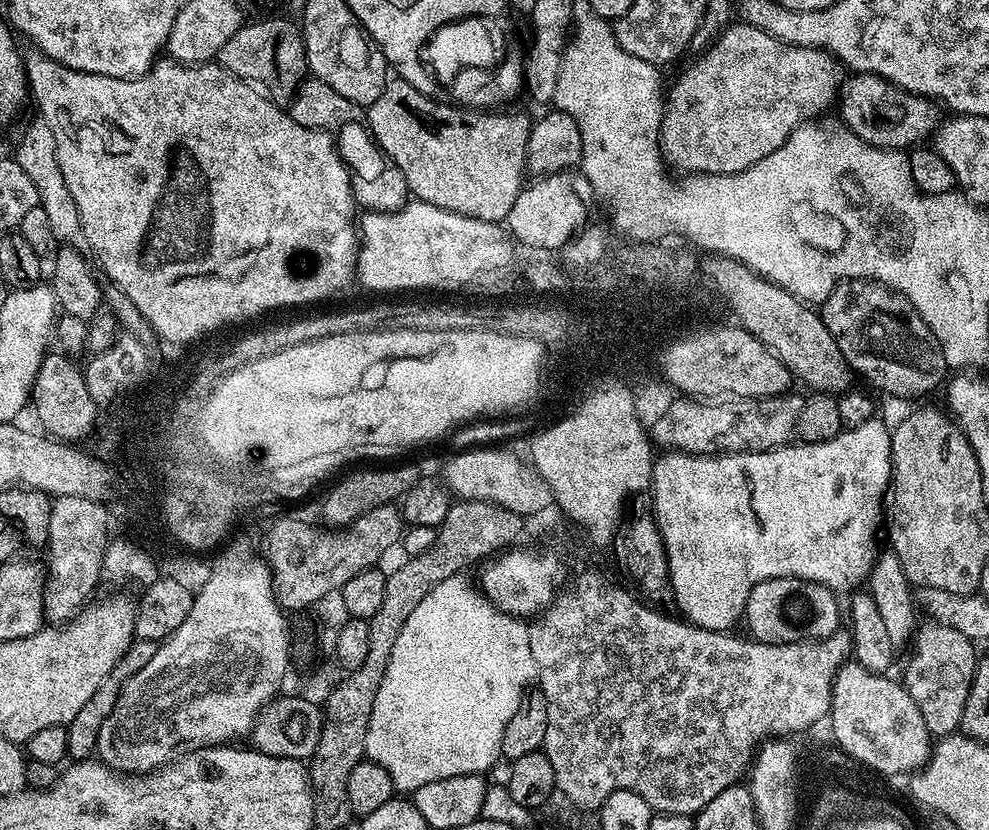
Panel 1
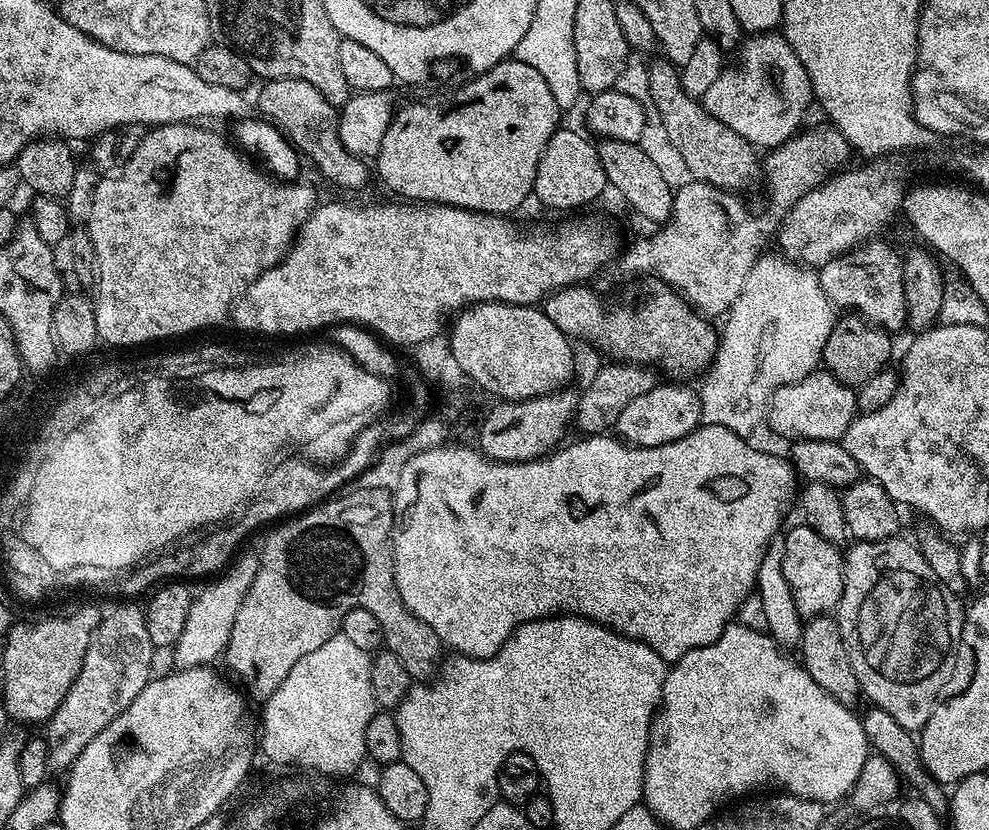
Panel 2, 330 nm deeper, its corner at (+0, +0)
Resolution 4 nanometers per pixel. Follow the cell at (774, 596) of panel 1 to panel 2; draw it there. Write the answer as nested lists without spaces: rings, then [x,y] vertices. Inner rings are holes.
[[[803,522],[797,524],[797,528],[790,529],[788,533],[785,531],[783,533],[785,536],[782,536],[786,582],[790,582],[790,594],[794,596],[794,606],[798,608],[798,614],[802,618],[822,616],[831,613],[840,603],[840,595],[844,589],[844,557],[841,549],[826,538],[822,538],[822,534],[814,534],[814,530],[810,530]]]

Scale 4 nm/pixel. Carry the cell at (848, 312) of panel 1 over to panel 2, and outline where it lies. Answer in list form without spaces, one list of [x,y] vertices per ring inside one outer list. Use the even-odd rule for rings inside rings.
[[[873,238],[851,252],[836,256],[818,269],[818,275],[822,290],[833,309],[847,310],[889,334],[896,334],[900,327],[903,329],[907,325],[902,256],[884,238]]]

